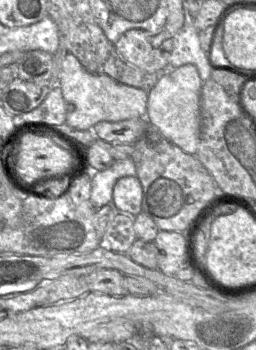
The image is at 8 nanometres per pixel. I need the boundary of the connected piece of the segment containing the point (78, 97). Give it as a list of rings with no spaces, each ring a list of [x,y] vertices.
[[[67,53],[62,61],[60,87],[66,105],[65,123],[75,129],[93,129],[102,121],[117,122],[146,117],[147,91],[122,84],[107,75],[89,72],[72,53]]]

